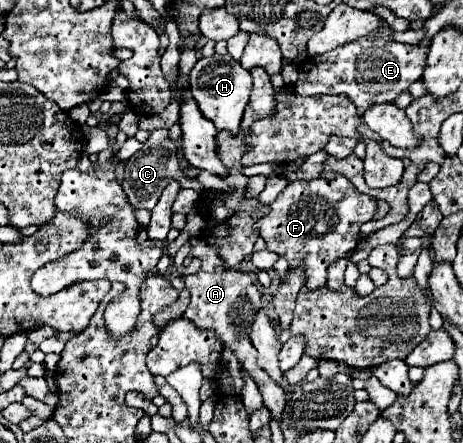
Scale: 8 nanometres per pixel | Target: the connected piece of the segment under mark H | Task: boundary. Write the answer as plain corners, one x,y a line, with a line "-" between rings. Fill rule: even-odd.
230,54
200,58
190,72
190,90
196,104
200,106
200,112
208,120
212,120
218,130
230,130
232,134
238,134
240,118
252,90
252,76
248,70
242,68
240,62
236,62

